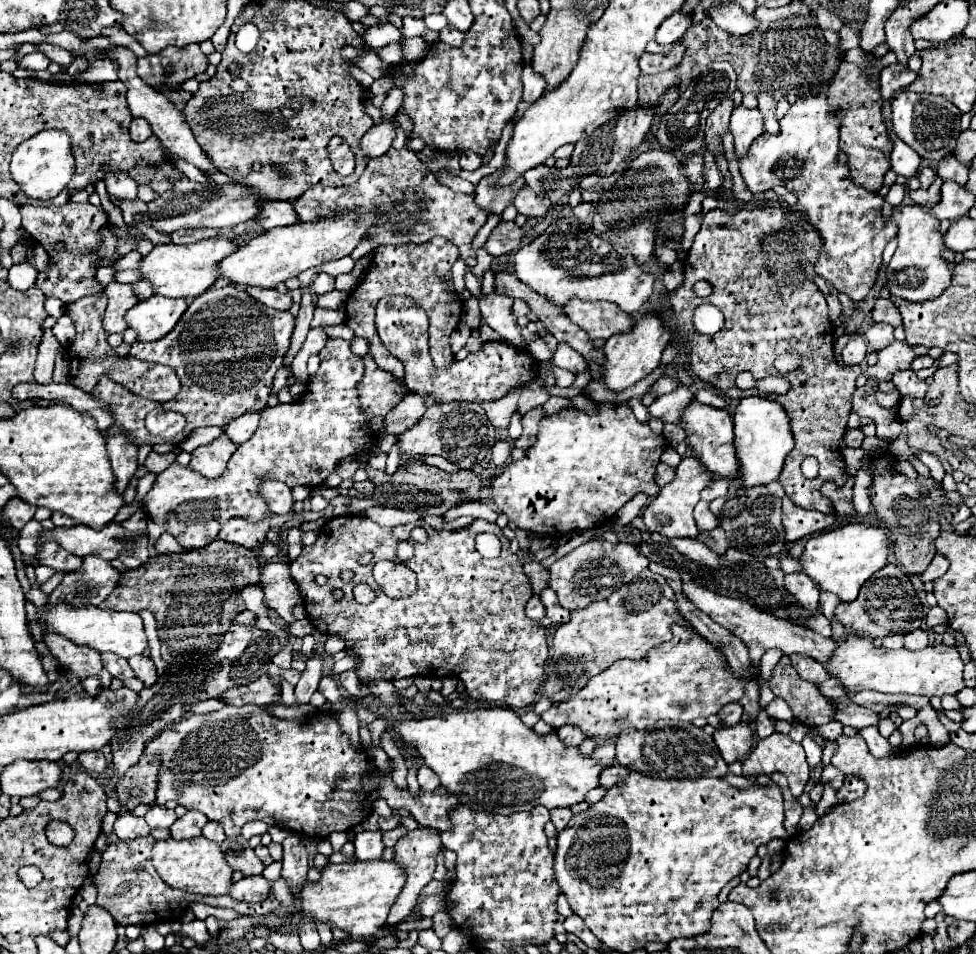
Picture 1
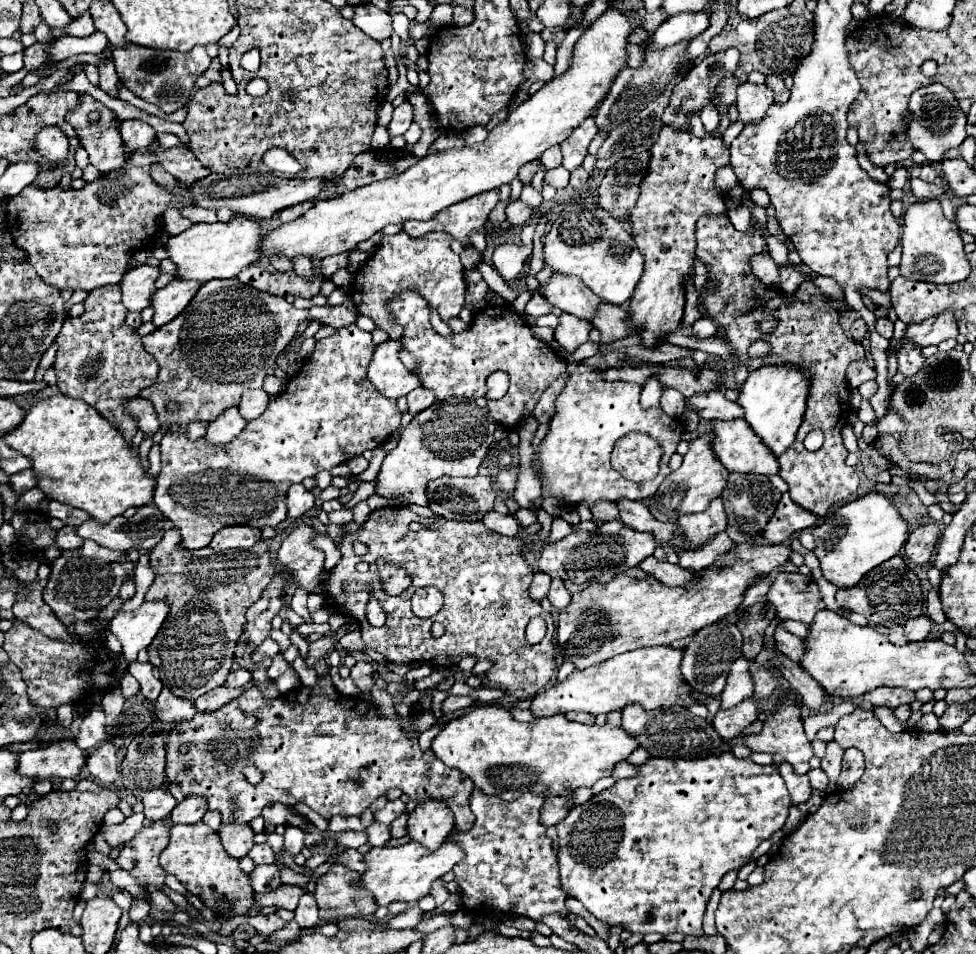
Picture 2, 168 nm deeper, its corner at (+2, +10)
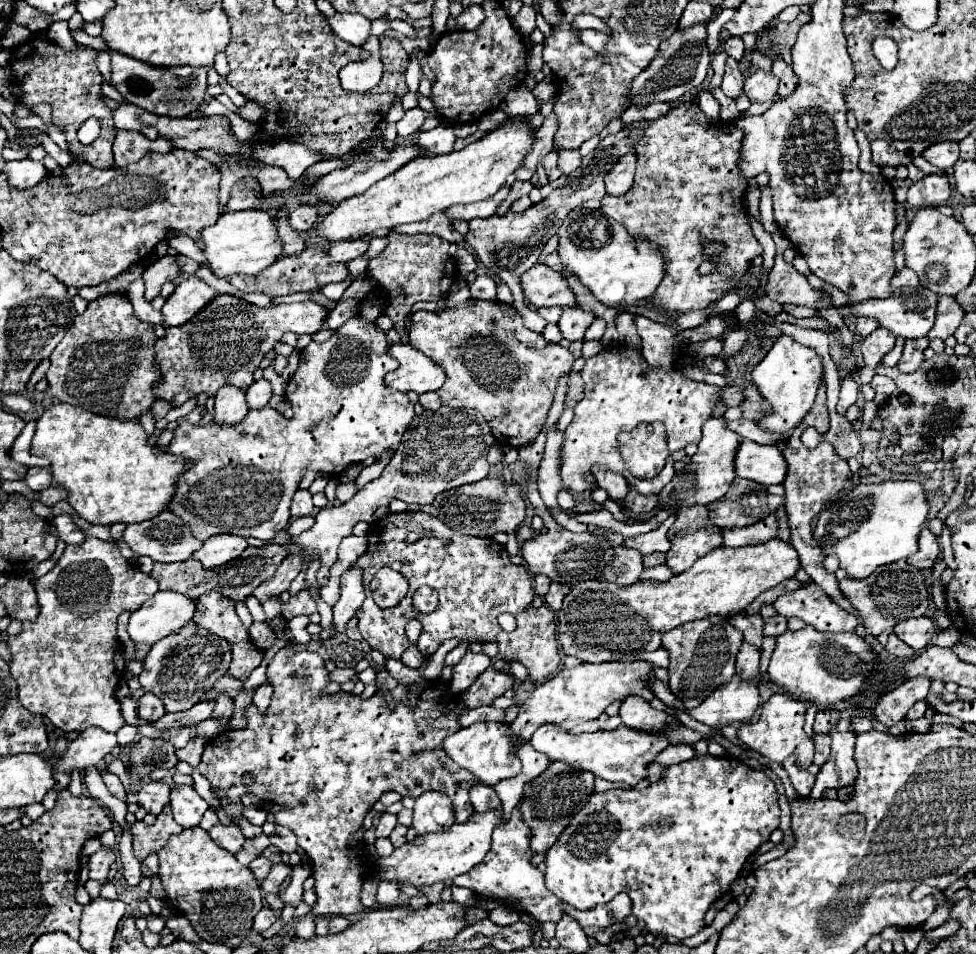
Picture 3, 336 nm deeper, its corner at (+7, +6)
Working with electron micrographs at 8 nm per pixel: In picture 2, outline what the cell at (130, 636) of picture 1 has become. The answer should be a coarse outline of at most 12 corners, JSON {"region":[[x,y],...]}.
{"region":[[145,602],[119,610],[109,632],[121,642],[127,662],[159,632],[169,606]]}

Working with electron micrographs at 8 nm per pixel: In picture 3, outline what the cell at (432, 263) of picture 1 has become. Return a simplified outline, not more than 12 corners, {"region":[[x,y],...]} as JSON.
{"region":[[390,232],[368,272],[404,332],[408,308],[454,284],[450,244]]}

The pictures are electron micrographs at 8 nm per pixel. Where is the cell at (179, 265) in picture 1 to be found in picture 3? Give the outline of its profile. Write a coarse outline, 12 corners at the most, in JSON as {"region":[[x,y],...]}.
{"region":[[264,210],[202,232],[214,274],[258,274],[284,254]]}

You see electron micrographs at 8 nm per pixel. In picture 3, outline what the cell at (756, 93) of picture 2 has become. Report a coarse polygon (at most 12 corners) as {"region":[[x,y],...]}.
{"region":[[756,70],[744,84],[752,102],[776,96],[778,80]]}

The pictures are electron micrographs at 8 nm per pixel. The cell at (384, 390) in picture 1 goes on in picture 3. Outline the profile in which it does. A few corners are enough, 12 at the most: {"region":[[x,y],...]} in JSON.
{"region":[[392,344],[400,368],[386,386],[400,392],[440,390],[444,370],[410,344]]}

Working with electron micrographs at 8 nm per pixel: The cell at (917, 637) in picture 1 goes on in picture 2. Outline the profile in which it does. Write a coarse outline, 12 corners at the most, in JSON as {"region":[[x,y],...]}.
{"region":[[917,616],[905,622],[909,642],[925,640],[931,632],[931,620]]}

